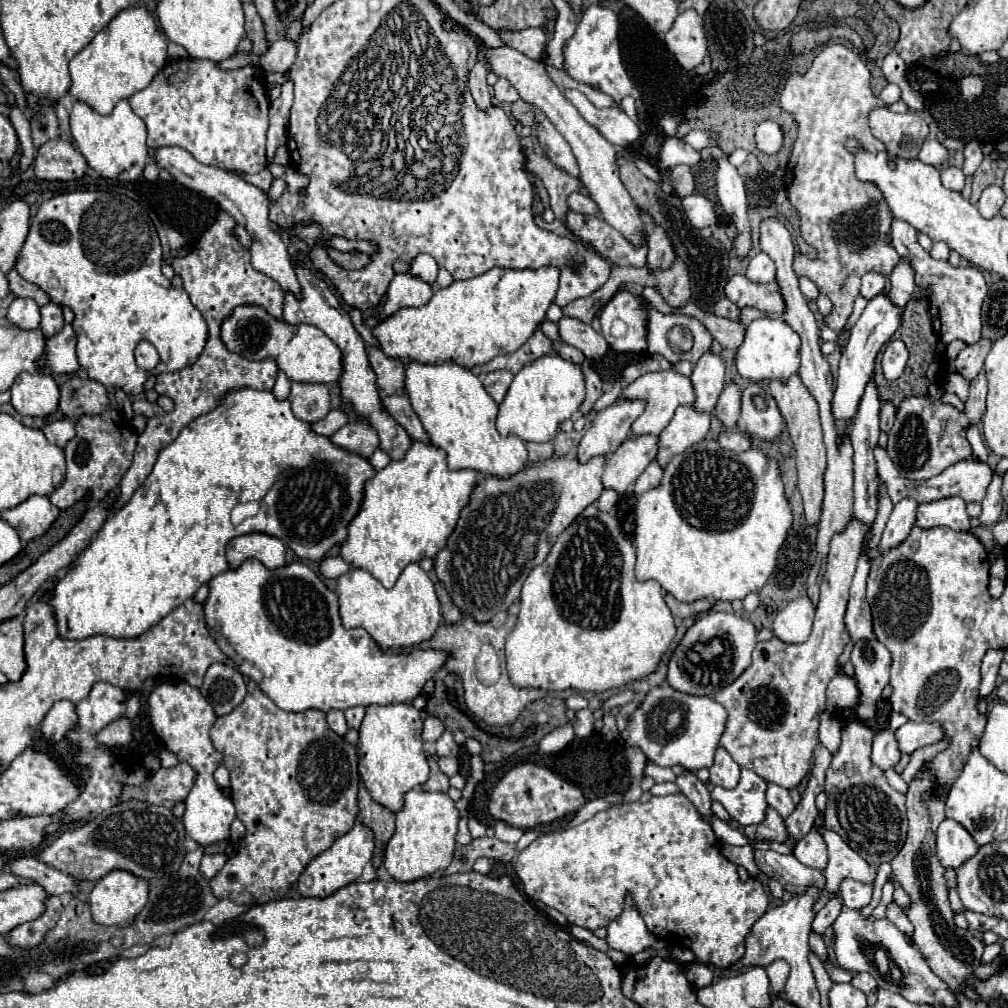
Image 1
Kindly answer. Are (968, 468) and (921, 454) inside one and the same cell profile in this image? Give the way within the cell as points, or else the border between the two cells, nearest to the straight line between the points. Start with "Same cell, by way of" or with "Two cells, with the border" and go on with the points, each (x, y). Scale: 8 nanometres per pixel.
Two cells, with the border (908, 479), (913, 481), (931, 479), (931, 477), (940, 475), (947, 467), (959, 463), (963, 459), (969, 459), (972, 456)

